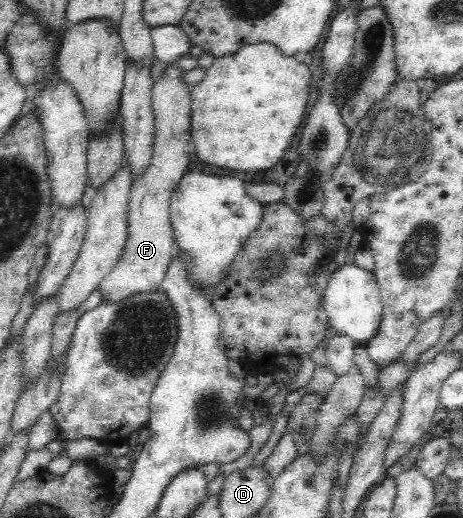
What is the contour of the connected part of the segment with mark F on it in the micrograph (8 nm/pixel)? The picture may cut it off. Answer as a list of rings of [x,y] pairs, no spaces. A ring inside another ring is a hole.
[[[173,64],[168,65],[164,74],[151,90],[151,106],[154,114],[154,138],[152,157],[145,174],[132,184],[127,200],[127,240],[122,255],[99,288],[102,303],[115,306],[129,297],[153,294],[160,290],[169,265],[172,263],[174,248],[170,223],[170,196],[182,176],[188,172],[190,153],[188,142],[189,112],[188,88],[179,81],[182,71]]]

